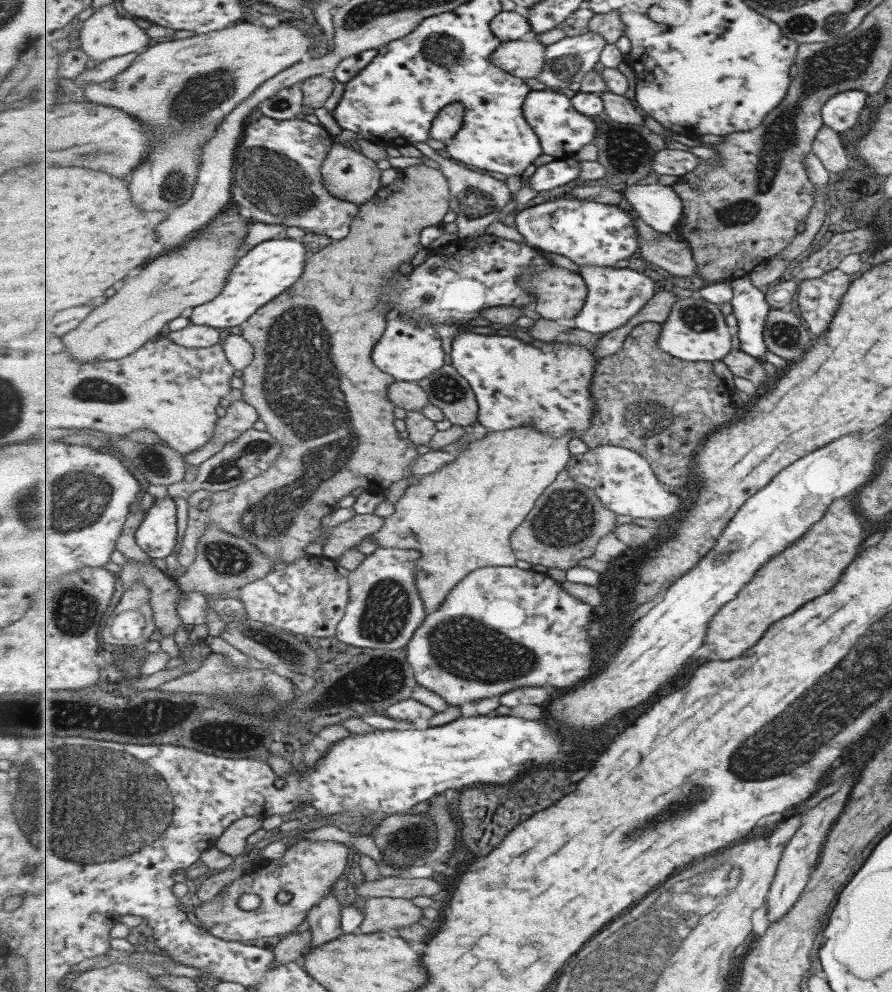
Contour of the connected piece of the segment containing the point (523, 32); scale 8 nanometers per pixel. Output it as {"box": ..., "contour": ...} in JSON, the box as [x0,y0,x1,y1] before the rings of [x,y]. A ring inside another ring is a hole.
{"box":[490,11,533,42],"contour":[[[523,11],[502,12],[490,23],[491,30],[502,42],[523,41],[533,37],[533,30],[529,18]]]}

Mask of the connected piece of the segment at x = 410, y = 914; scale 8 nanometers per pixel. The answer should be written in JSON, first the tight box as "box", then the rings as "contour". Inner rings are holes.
{"box":[360,897,424,934],"contour":[[[383,897],[374,900],[368,907],[360,932],[375,934],[386,930],[396,933],[401,928],[418,924],[421,918],[424,918],[423,910],[414,906],[410,899]]]}

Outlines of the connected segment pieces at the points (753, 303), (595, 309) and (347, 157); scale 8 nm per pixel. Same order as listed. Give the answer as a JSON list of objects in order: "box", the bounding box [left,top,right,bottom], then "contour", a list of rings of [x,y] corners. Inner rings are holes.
[{"box":[731,274,771,358],"contour":[[[742,274],[732,282],[734,295],[731,300],[737,318],[741,350],[757,358],[765,358],[768,346],[764,332],[771,305],[767,295],[753,284],[750,274]]]},{"box":[574,266,658,334],"contour":[[[579,266],[588,286],[586,305],[574,318],[575,326],[593,334],[609,334],[626,325],[657,294],[658,282],[631,268]]]},{"box":[321,144,381,204],"contour":[[[341,144],[333,145],[321,169],[326,188],[338,198],[355,204],[365,204],[375,198],[381,187],[381,168],[376,160],[371,160],[365,154]]]}]

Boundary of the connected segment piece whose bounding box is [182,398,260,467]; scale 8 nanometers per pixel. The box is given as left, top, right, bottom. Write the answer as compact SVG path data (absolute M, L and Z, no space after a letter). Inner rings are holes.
M243 398L232 401L223 418L219 418L219 424L211 442L199 450L193 450L182 456L184 464L200 467L221 452L229 442L236 440L237 436L251 430L257 420L260 420L260 417L255 407L245 402Z

